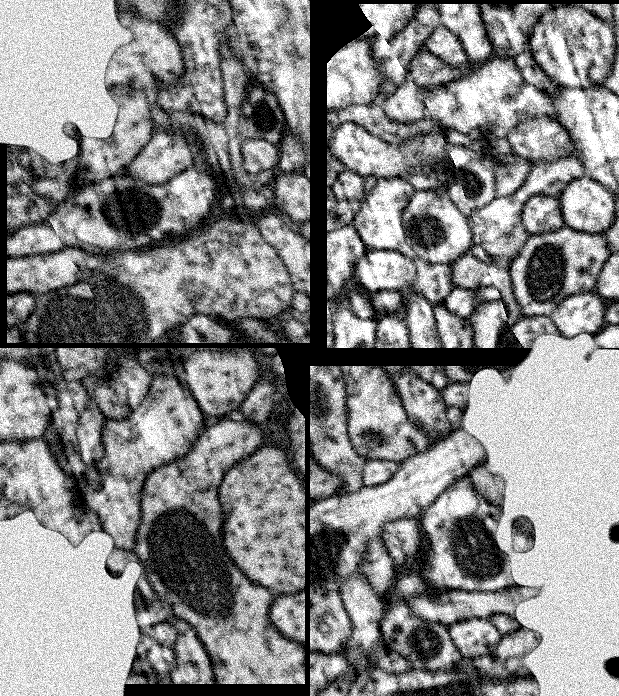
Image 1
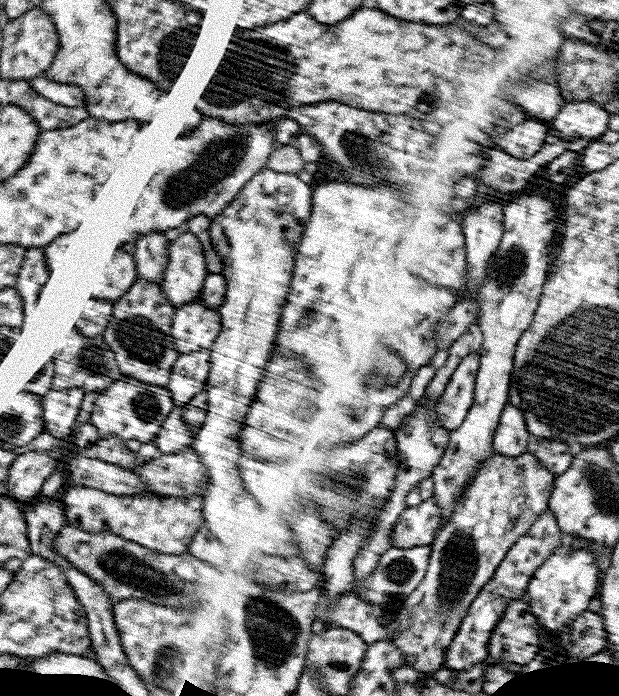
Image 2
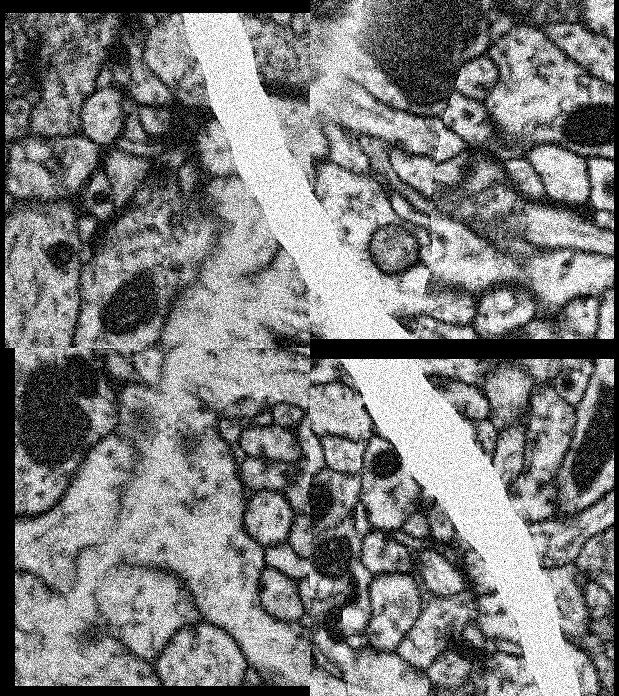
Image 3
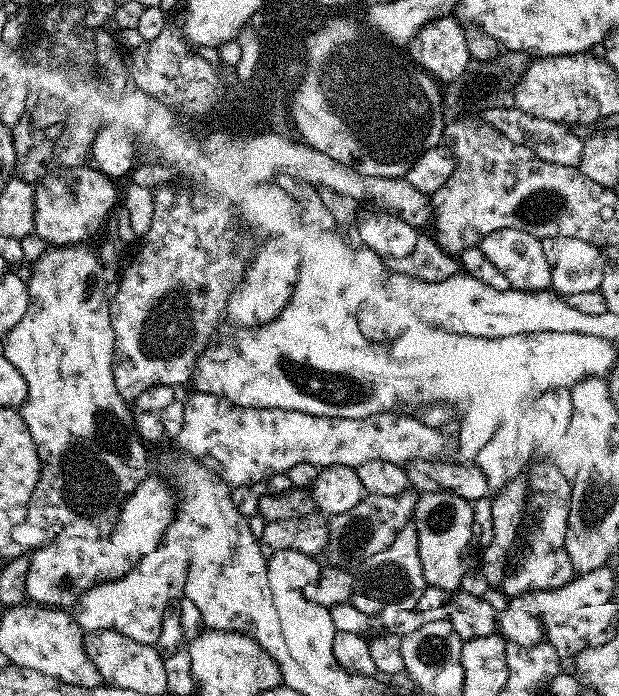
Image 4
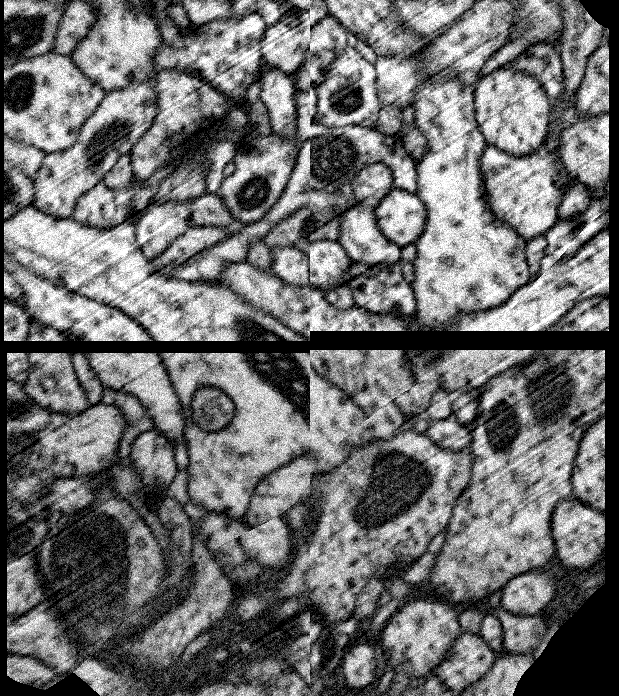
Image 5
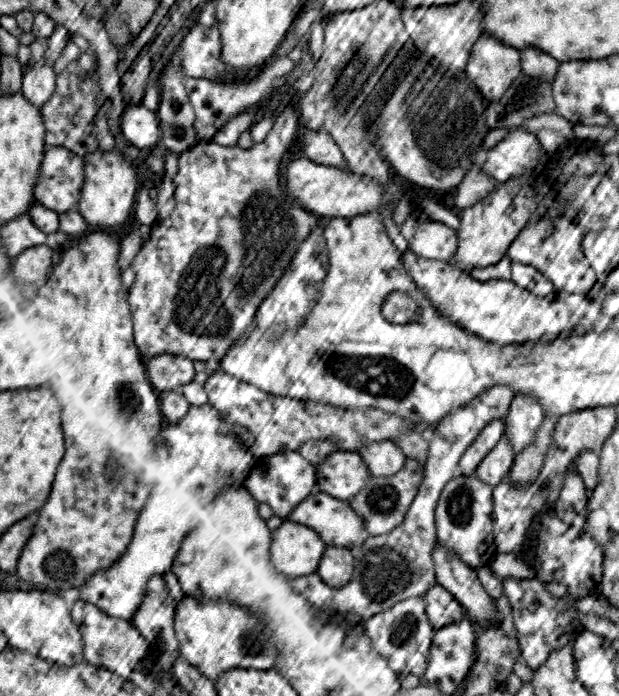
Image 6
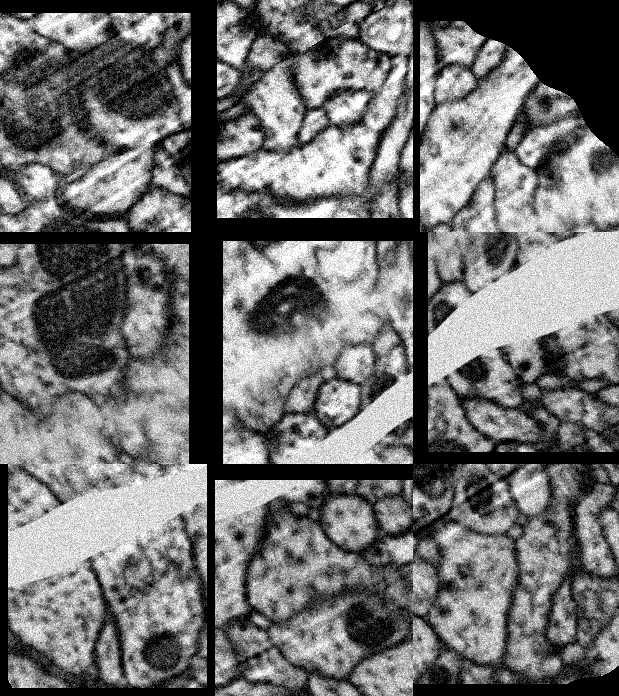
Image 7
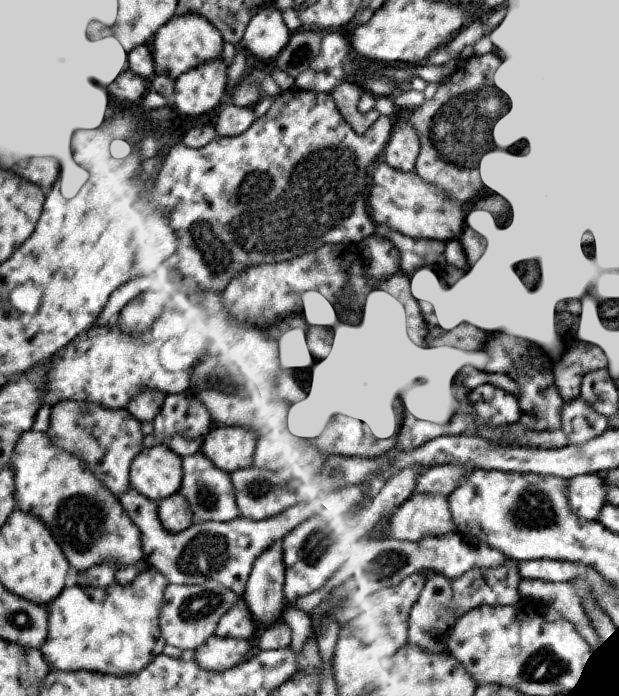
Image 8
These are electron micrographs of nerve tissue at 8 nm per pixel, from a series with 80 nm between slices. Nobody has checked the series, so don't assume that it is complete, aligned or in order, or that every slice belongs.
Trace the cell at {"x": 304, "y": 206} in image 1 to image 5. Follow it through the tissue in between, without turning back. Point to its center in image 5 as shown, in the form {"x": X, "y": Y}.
{"x": 358, "y": 664}

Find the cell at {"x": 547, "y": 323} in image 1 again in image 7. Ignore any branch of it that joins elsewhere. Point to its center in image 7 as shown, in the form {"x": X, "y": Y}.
{"x": 357, "y": 364}

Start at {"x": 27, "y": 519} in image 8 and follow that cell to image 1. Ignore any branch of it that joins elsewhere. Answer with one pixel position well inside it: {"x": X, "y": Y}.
{"x": 566, "y": 42}

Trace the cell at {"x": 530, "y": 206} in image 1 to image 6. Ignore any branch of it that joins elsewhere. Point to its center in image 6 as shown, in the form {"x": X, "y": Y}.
{"x": 334, "y": 569}

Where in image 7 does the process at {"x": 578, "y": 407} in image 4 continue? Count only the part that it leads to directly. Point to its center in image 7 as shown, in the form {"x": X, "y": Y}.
{"x": 515, "y": 186}

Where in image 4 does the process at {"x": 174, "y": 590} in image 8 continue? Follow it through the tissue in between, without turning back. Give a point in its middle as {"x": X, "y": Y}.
{"x": 432, "y": 657}

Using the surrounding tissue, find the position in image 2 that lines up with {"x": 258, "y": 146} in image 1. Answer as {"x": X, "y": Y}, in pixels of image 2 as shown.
{"x": 523, "y": 132}

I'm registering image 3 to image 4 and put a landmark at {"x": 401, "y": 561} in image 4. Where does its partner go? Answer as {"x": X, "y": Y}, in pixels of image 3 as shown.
{"x": 347, "y": 536}

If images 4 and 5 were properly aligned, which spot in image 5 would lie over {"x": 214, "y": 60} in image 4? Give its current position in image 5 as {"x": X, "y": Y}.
{"x": 234, "y": 680}

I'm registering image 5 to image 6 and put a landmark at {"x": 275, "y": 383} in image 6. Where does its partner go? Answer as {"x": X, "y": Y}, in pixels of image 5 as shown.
{"x": 339, "y": 397}

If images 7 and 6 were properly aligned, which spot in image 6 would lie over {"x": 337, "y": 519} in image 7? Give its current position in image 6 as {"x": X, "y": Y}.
{"x": 284, "y": 536}

